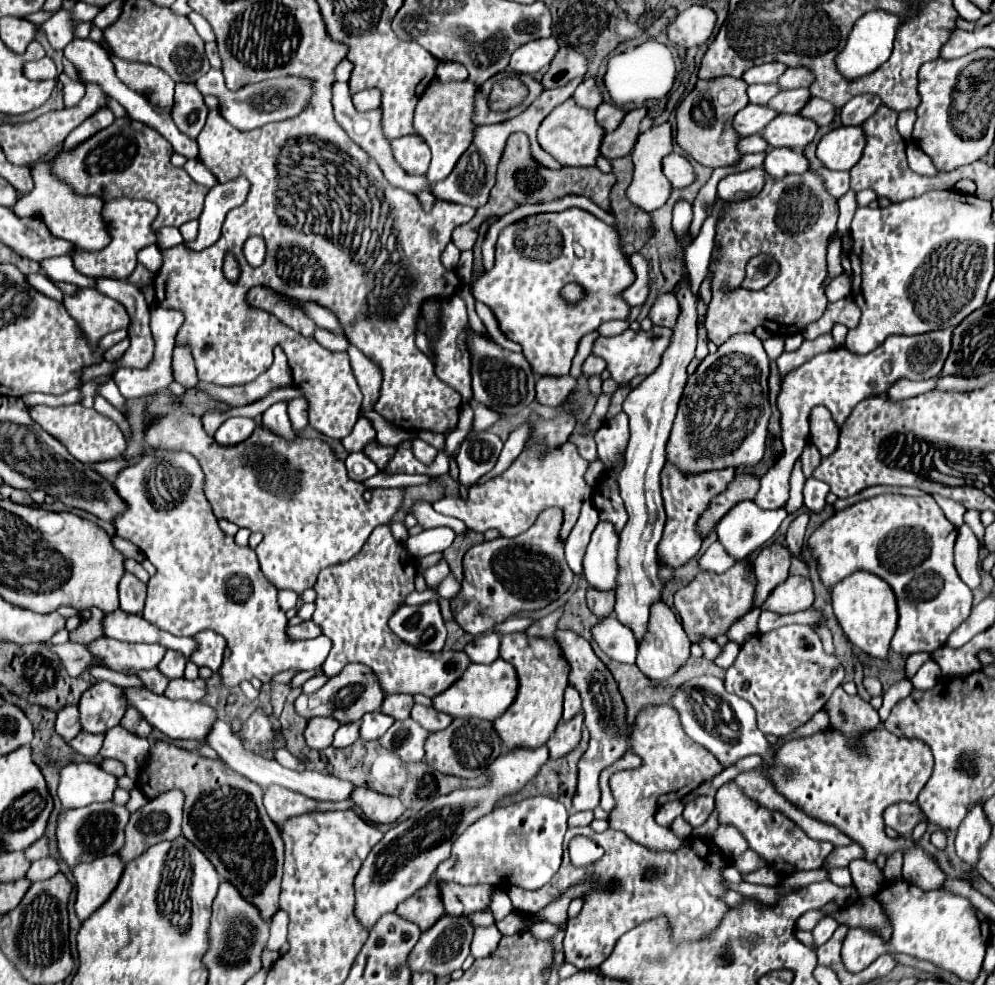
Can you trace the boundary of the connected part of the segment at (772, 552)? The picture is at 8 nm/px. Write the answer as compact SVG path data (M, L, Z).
M771 543L761 549L761 553L753 563L759 593L759 597L755 597L755 607L761 607L763 601L769 597L769 593L789 577L789 563L791 555L785 545Z

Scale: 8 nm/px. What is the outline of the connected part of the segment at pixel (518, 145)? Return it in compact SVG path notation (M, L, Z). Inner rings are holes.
M515 133L515 135L511 135L511 141L507 141L503 161L499 163L497 183L495 183L495 189L491 189L491 201L487 201L485 207L477 209L477 215L473 217L473 221L469 221L469 223L465 223L465 225L461 225L453 231L453 243L461 251L473 249L473 245L477 241L477 229L485 219L503 217L523 203L545 203L545 201L553 201L553 199L559 199L559 197L565 197L565 195L583 195L583 197L591 199L595 205L599 205L601 209L605 209L607 213L611 213L609 191L611 191L613 185L615 185L615 175L613 173L605 175L599 169L561 167L559 171L551 171L547 167L541 167L531 155L527 135Z

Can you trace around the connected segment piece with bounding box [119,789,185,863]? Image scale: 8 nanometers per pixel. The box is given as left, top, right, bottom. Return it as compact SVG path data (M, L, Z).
M171 789L171 791L165 791L161 793L159 797L151 799L145 807L137 809L133 815L131 815L131 821L127 823L127 829L125 829L125 845L123 849L119 851L119 857L129 863L133 861L135 857L139 857L143 851L147 851L151 845L155 843L161 843L161 841L173 841L181 835L181 819L183 819L183 801L185 801L185 795L179 791L179 789Z

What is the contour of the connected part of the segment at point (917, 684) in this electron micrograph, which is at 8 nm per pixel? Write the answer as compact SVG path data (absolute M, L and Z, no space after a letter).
M932 659L927 660L918 670L911 682L913 686L919 690L927 690L929 687L934 687L939 679L939 667Z

